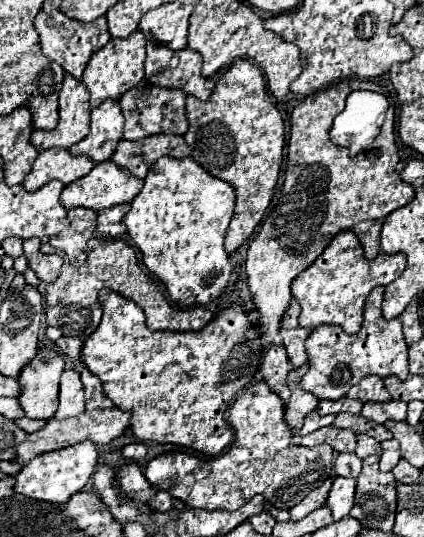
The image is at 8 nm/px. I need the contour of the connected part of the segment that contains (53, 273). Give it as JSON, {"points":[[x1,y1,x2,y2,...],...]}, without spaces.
{"points":[[29,238,23,242,23,250,25,250,25,256,27,256,27,262,29,266,33,268,33,272,37,274,37,278,41,282,55,282,59,272,61,272,61,266,63,266,63,258,57,256,57,254,43,254,39,250,41,242,39,238]]}

